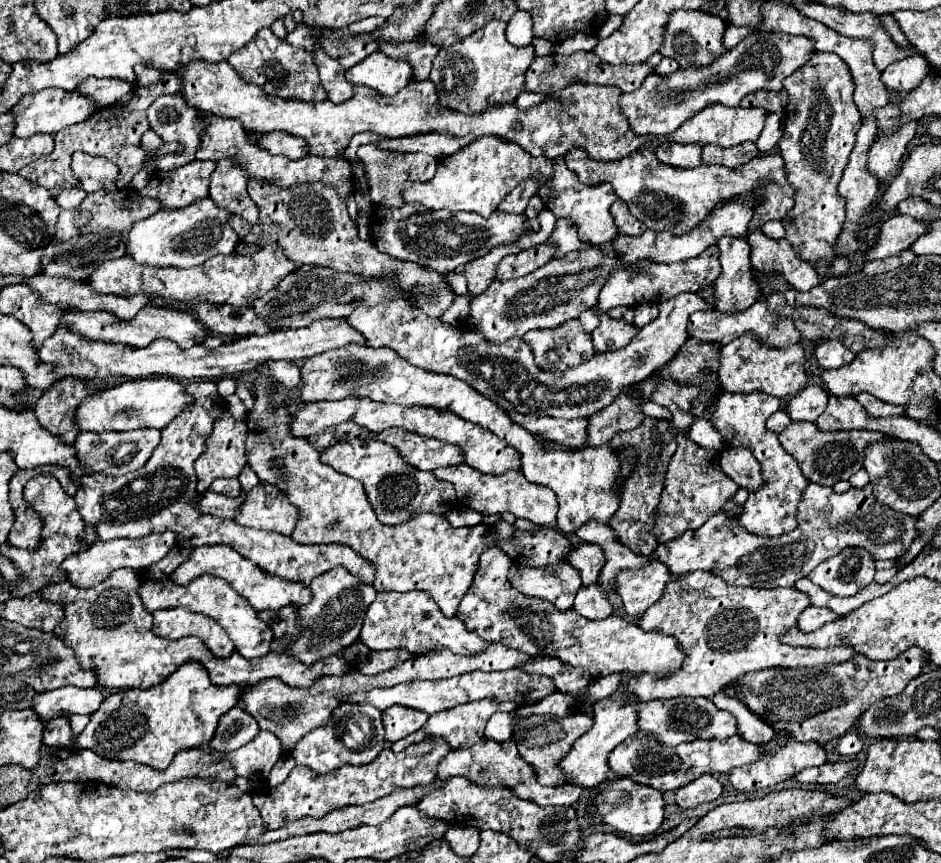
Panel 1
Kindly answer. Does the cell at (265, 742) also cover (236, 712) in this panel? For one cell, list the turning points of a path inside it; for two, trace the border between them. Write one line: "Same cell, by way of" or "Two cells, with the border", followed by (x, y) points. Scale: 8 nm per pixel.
Two cells, with the border (211, 751), (217, 750), (221, 753), (228, 753), (237, 750), (239, 747), (249, 743), (249, 741), (252, 741), (260, 730)

